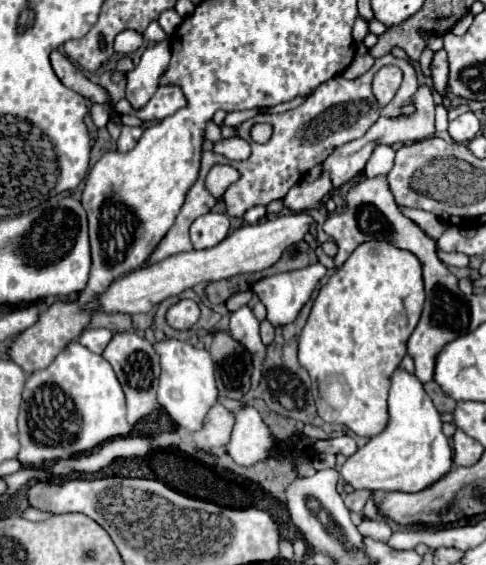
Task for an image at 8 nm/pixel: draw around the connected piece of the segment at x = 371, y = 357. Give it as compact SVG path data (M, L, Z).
M384 242L360 244L360 248L356 248L356 252L352 252L352 256L344 262L344 266L338 268L330 276L330 280L320 288L298 340L298 360L302 366L310 366L310 370L318 372L316 408L318 416L324 422L342 424L358 436L376 436L386 428L388 376L392 376L392 372L404 358L406 342L412 334L404 310L404 298L412 292L422 294L420 298L424 298L420 262L416 260L416 256L412 256L412 252L400 252L398 248L392 248L392 244Z

